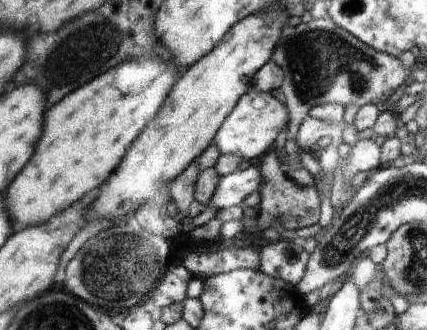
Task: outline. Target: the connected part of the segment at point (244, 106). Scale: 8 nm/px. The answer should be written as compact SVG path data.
M250 89L238 101L237 107L219 129L219 134L215 137L215 145L221 154L236 154L243 160L255 162L255 158L271 151L279 132L287 128L289 115L287 108L275 96L271 96L271 93Z

